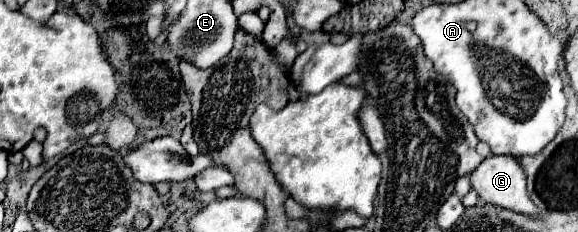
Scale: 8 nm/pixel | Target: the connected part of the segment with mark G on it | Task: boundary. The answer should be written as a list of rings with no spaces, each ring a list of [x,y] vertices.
[[[489,155],[469,179],[483,201],[523,215],[537,215],[537,207],[525,189],[525,171],[517,159],[509,155]]]

